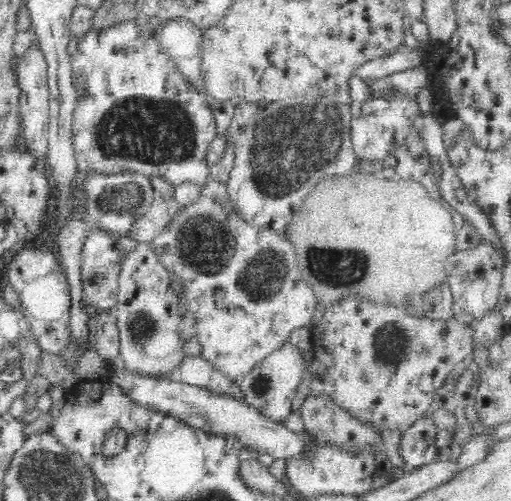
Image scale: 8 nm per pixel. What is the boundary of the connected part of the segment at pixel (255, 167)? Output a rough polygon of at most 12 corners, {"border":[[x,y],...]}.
{"border":[[239,102],[234,216],[287,237],[358,170],[350,102]]}

